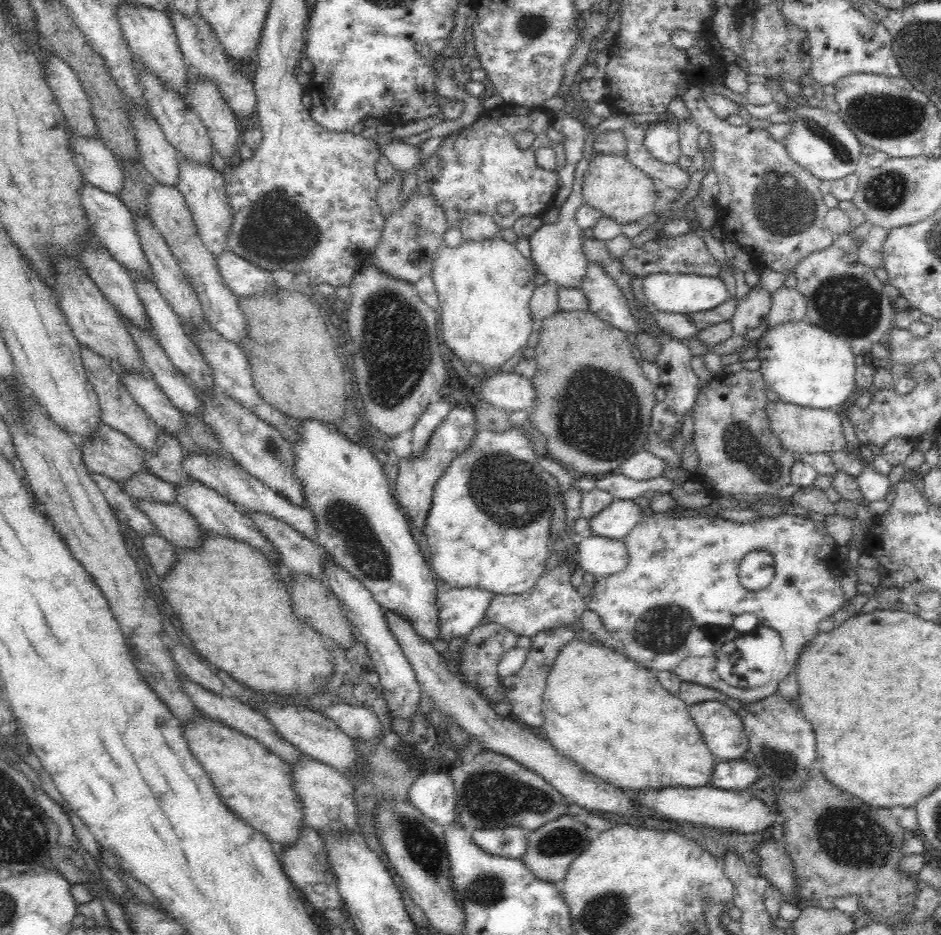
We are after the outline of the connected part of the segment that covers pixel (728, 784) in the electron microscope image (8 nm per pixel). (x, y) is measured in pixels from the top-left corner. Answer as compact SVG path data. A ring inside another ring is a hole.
M718 759L712 768L708 784L729 791L748 789L752 787L752 782L756 782L759 772L758 767L748 761Z

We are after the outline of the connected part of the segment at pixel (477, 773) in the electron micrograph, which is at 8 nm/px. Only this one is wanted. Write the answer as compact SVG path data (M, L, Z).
M475 749L471 761L447 771L454 785L455 812L462 828L515 826L533 831L562 816L562 808L566 808L566 800L542 776L503 754Z

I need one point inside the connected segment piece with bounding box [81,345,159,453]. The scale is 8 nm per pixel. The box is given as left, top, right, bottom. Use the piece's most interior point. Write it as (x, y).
(119, 411)

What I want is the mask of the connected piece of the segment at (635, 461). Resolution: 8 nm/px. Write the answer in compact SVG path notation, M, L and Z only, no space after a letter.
M644 449L636 452L636 454L632 454L617 469L620 473L634 480L644 480L664 474L664 470L669 465L673 465L673 467L681 470L681 461L682 459L680 458L678 465L675 465L673 462L658 458L655 454Z

